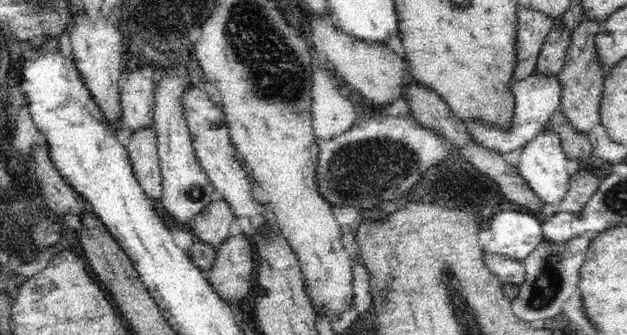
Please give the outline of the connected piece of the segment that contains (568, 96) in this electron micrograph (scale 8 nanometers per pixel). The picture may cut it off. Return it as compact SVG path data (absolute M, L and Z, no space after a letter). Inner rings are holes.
M584 18L572 30L565 64L558 74L561 85L561 104L559 110L567 117L575 132L590 132L600 123L600 102L604 87L604 78L609 72L603 67L603 62L596 58L596 34L600 29L600 20Z

